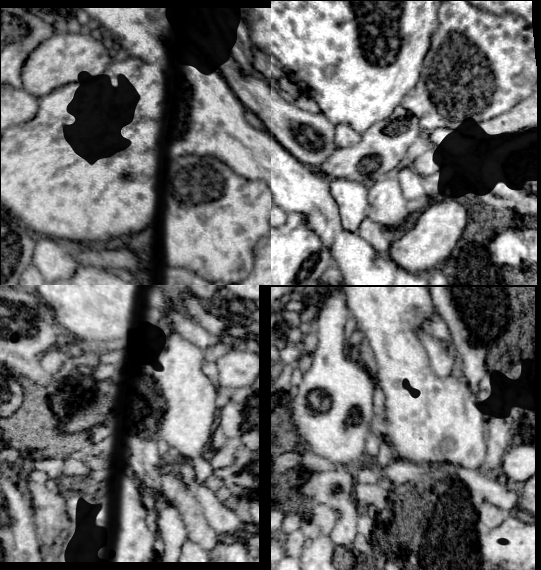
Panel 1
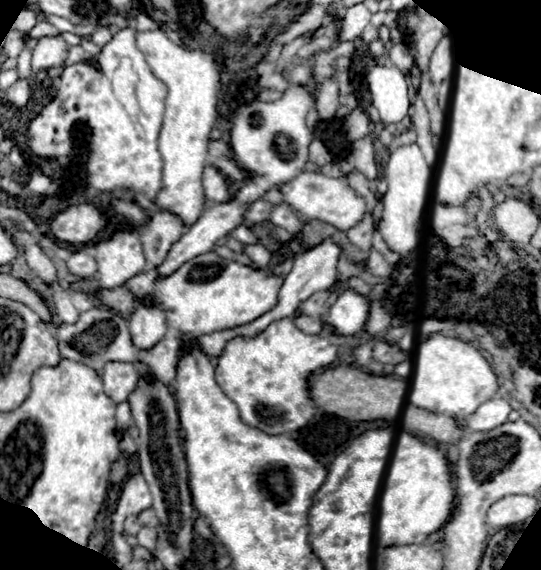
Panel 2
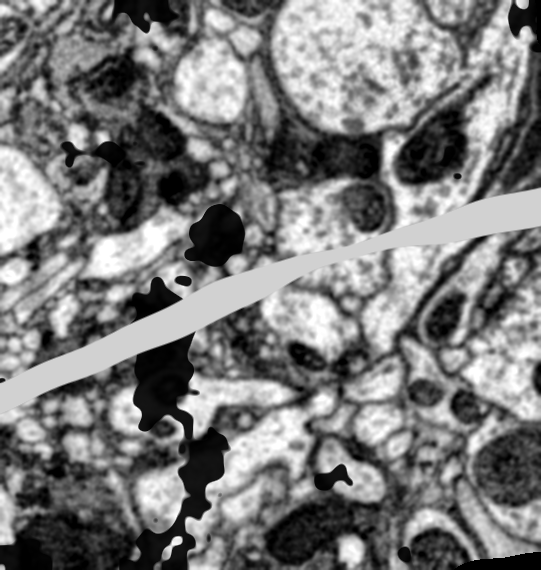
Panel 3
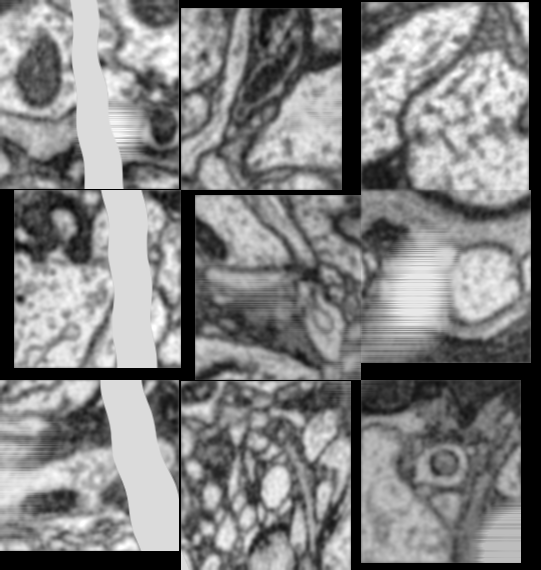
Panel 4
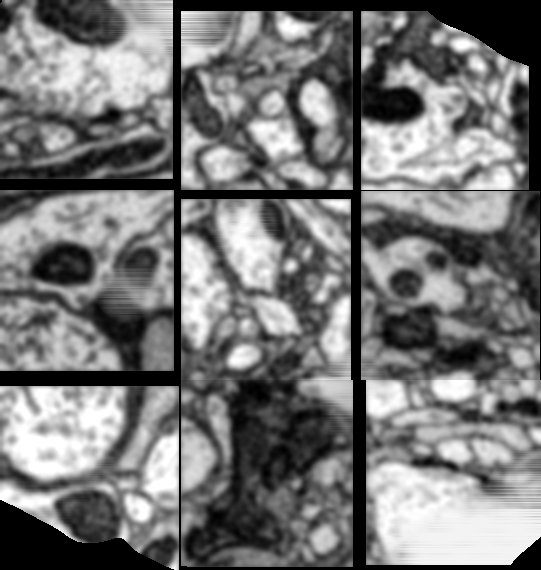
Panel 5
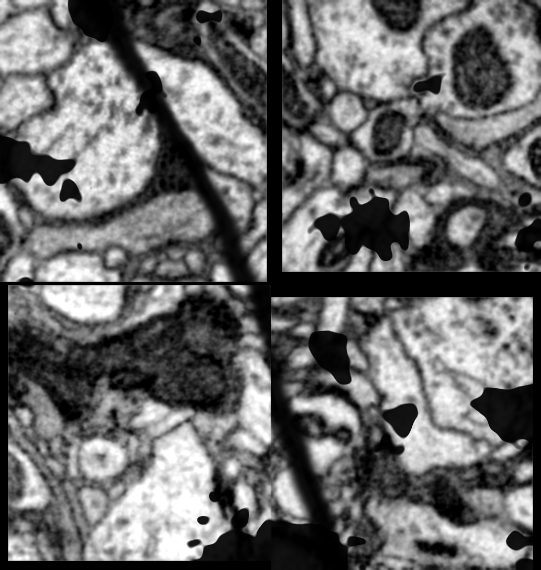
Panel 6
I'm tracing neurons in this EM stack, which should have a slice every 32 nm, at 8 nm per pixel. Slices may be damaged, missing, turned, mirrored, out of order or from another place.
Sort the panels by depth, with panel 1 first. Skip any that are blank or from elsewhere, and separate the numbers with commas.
1, 3, 5, 2, 6, 4

